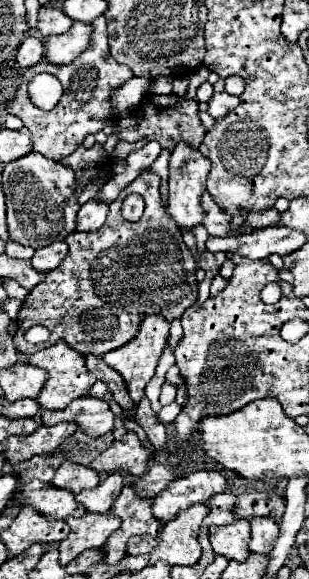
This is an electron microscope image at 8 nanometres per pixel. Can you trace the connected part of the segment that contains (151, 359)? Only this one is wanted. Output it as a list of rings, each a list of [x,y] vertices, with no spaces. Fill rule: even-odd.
[[[145,317],[145,321],[141,323],[141,331],[139,335],[129,341],[129,345],[123,345],[121,349],[115,349],[115,351],[109,351],[103,361],[121,373],[121,377],[125,379],[127,383],[127,391],[133,399],[133,403],[141,401],[141,397],[145,395],[145,385],[149,383],[149,379],[155,375],[155,367],[157,367],[157,361],[159,357],[163,355],[163,349],[167,345],[167,339],[169,339],[169,323],[163,319],[163,317]]]

